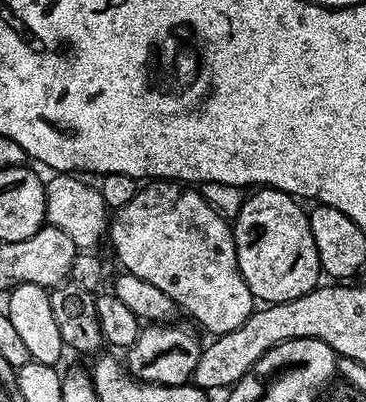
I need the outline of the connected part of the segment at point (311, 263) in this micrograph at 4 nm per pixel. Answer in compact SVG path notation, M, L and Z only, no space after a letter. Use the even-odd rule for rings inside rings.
M261 186L250 192L253 193L242 199L241 209L231 224L239 270L258 301L282 304L303 298L303 294L318 287L323 276L308 211L278 188Z

